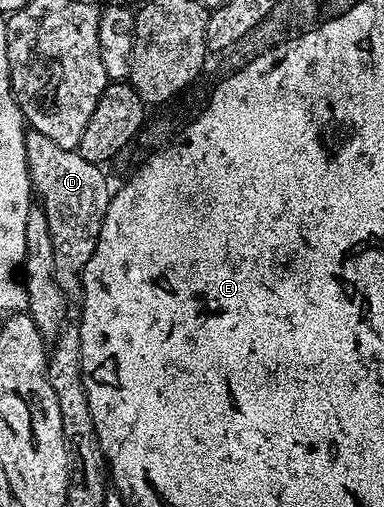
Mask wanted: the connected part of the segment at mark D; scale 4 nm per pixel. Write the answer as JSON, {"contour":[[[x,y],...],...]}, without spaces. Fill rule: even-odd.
{"contour":[[[26,131],[27,180],[37,191],[39,206],[47,214],[47,226],[51,226],[51,247],[55,249],[55,282],[70,301],[81,300],[81,279],[87,266],[87,258],[95,254],[99,242],[99,230],[103,230],[103,218],[111,195],[111,187],[105,181],[102,165],[87,162],[76,150],[63,150],[55,146],[47,134]]]}

